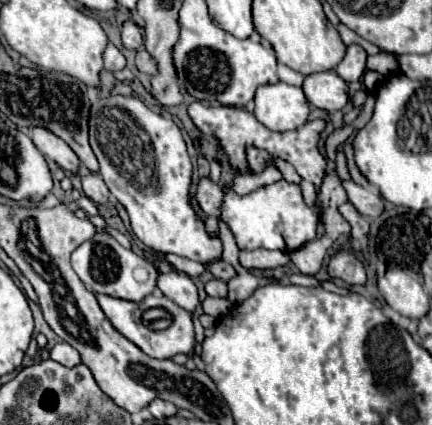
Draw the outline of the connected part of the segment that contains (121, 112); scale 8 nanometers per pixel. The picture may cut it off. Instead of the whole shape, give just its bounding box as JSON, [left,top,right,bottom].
[90,94,222,266]

